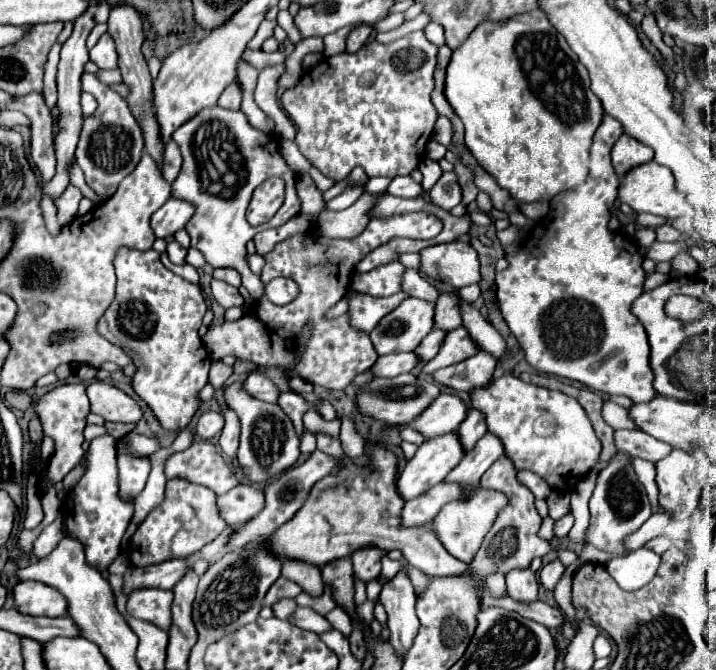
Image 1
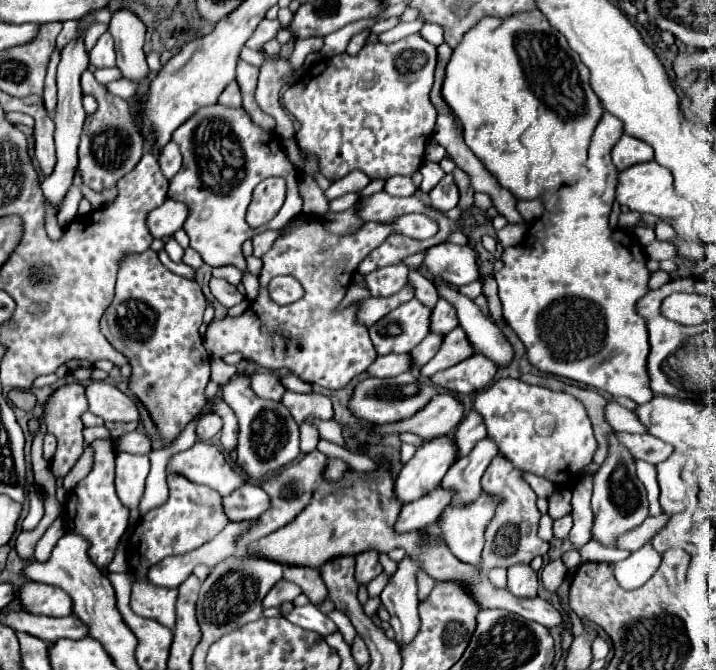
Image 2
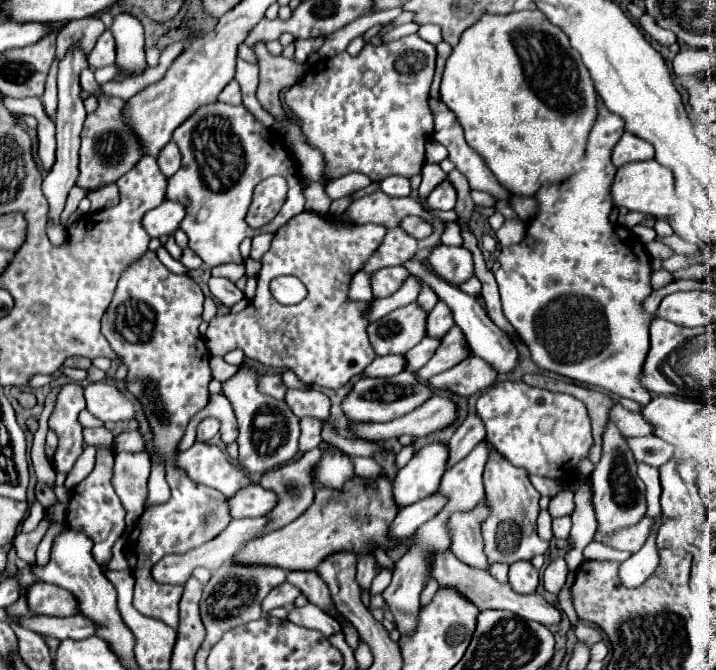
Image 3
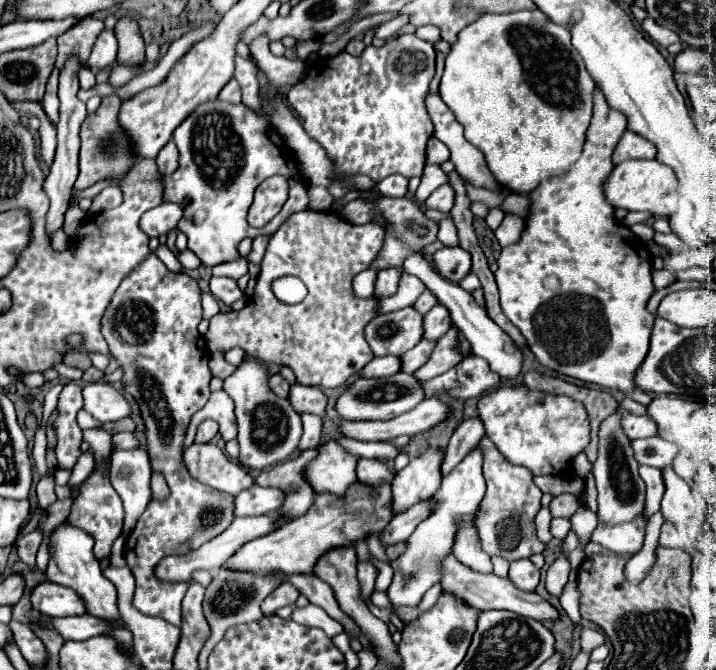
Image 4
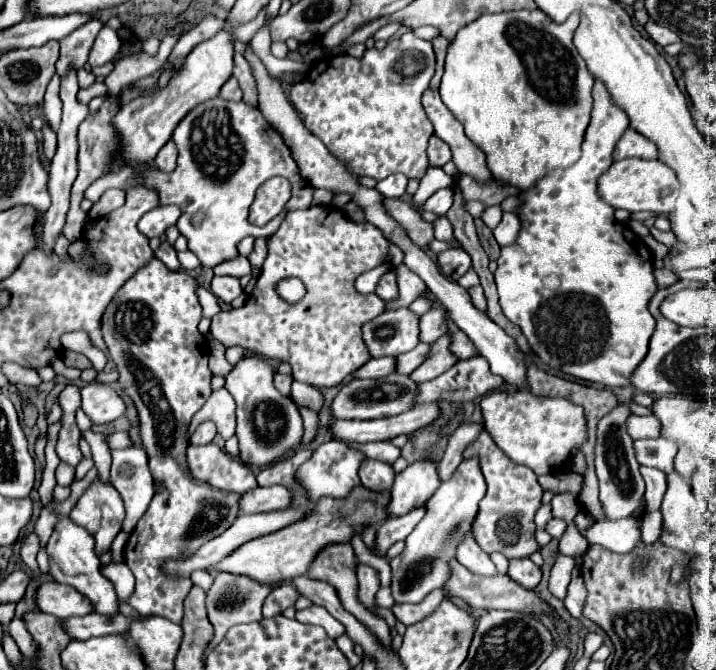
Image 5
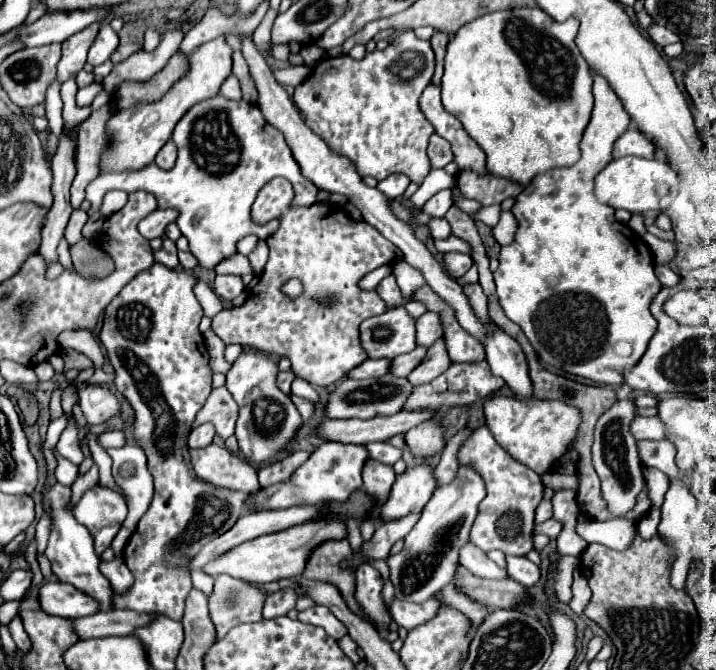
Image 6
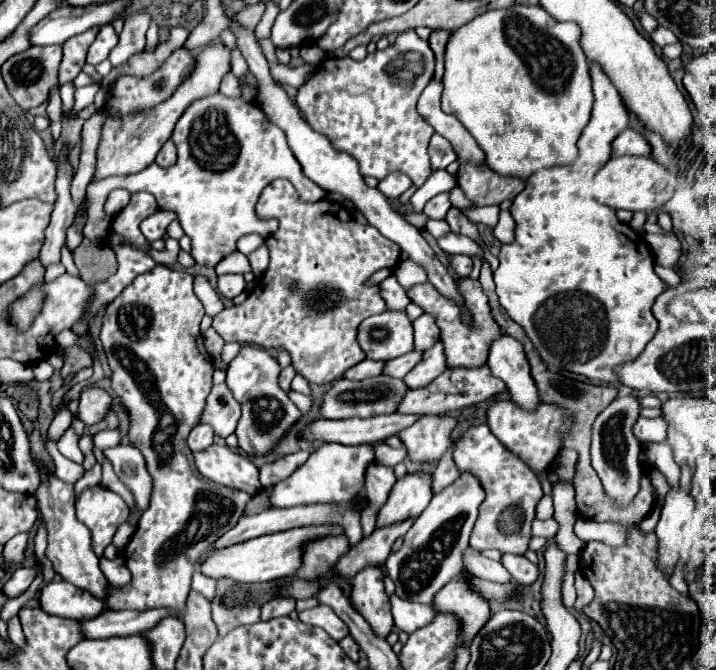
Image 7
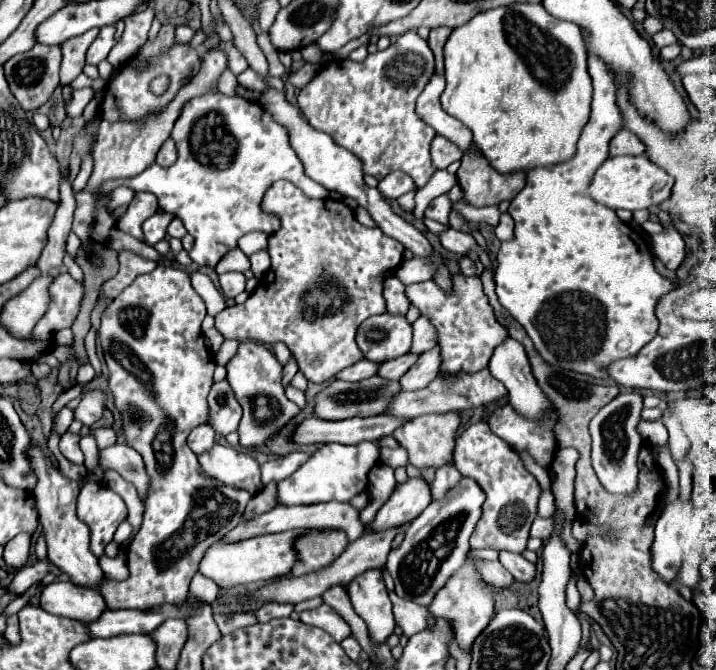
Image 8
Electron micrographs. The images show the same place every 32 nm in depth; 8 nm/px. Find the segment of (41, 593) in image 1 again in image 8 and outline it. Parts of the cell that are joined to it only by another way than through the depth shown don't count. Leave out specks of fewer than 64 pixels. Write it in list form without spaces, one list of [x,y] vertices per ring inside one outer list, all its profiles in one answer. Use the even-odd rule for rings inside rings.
[[[58,580],[42,590],[40,606],[50,614],[76,618],[90,624],[96,622],[106,610],[106,600],[92,588]]]

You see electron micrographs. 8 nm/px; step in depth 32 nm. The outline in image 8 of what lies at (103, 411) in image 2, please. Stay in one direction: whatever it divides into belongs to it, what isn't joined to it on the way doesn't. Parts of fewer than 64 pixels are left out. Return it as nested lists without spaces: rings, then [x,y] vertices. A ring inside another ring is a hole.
[[[100,390],[84,392],[82,402],[74,410],[74,420],[80,420],[84,426],[92,426],[94,422],[100,420],[104,410],[104,394]]]

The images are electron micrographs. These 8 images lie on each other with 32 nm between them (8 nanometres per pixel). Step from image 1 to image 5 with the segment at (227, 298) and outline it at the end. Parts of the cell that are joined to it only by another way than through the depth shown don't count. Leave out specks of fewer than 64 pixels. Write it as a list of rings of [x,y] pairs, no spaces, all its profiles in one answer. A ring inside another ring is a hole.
[[[214,276],[210,290],[214,292],[214,296],[218,296],[226,304],[230,304],[234,298],[242,294],[240,280],[234,276]]]

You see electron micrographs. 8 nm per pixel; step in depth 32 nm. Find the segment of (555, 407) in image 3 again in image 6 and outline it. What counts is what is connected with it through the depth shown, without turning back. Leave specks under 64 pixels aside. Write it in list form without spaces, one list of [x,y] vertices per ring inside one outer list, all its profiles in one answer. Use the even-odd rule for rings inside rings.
[[[492,396],[484,402],[484,416],[486,426],[490,428],[498,444],[538,474],[546,474],[552,470],[552,464],[556,464],[564,456],[580,426],[580,416],[576,408],[560,400],[520,402],[514,396]]]

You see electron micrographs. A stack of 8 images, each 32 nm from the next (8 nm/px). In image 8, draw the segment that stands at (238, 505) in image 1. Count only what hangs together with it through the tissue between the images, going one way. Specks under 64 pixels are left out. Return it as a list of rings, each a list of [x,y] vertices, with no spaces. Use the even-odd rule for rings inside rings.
[[[376,442],[362,444],[324,444],[310,460],[292,476],[278,484],[278,502],[286,506],[318,504],[318,502],[350,502],[368,486],[368,472],[380,464],[380,446]]]

